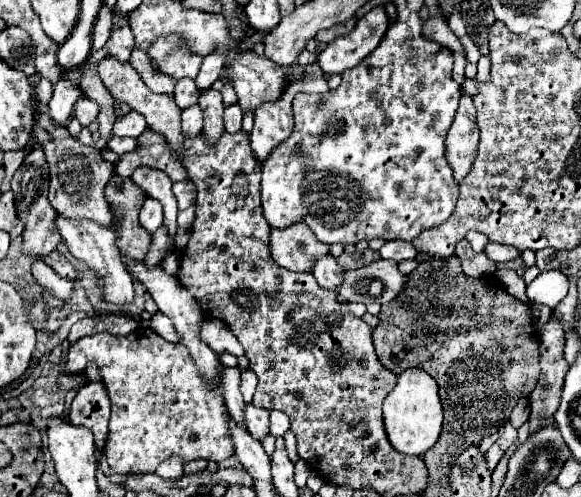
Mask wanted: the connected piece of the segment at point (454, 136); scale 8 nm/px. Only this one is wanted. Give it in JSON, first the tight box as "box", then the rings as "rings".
{"box":[446,93,478,181],"rings":[[[462,93],[454,123],[446,135],[446,161],[450,163],[456,181],[462,181],[462,177],[466,177],[466,173],[470,171],[476,147],[478,127],[474,123],[474,105],[470,95]]]}

